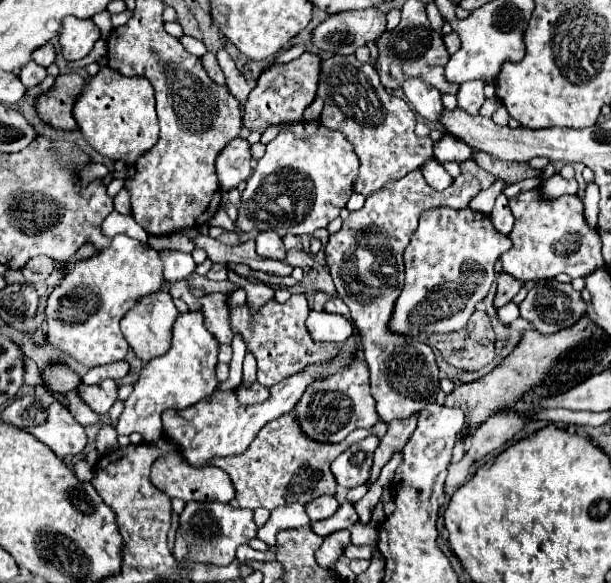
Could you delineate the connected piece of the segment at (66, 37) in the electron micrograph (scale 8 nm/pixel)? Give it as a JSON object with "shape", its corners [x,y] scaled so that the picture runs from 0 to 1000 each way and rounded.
{"shape":[[[103,33],[103,50],[97,57],[100,91],[110,105],[136,101],[162,67],[162,46],[149,33]]]}

